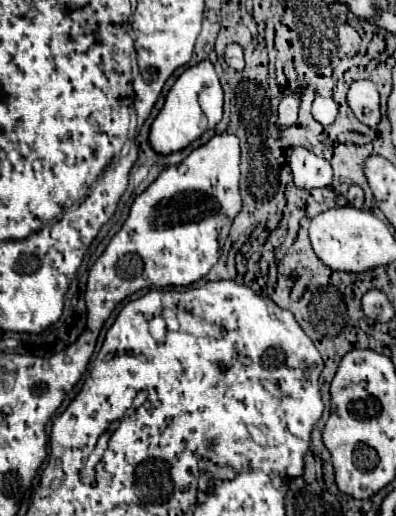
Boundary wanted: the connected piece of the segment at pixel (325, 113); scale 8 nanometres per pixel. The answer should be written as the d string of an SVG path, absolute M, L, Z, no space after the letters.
M315 98L313 100L313 118L323 124L329 126L335 122L337 118L337 104L333 98Z

